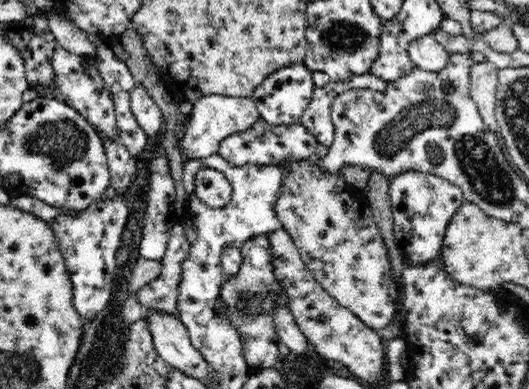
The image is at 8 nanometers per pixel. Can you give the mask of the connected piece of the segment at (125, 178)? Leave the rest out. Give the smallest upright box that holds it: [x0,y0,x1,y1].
[105,141,141,193]

